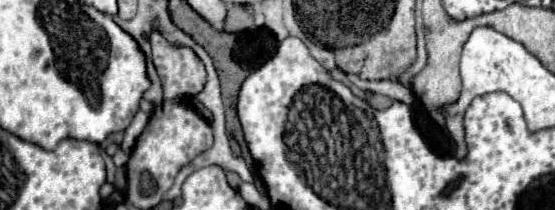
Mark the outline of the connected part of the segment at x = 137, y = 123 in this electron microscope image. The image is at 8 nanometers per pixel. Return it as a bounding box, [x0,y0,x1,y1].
[120,110,149,156]

